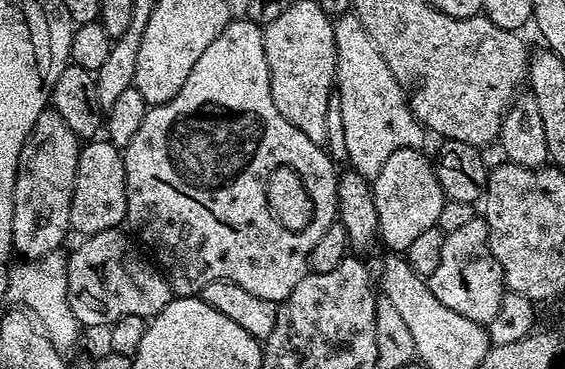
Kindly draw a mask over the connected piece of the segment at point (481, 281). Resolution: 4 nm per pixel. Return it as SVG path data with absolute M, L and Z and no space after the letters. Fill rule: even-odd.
M476 216L468 220L468 224L456 228L456 232L446 235L444 248L440 248L440 264L436 264L436 272L428 275L428 281L432 296L436 296L440 304L472 321L490 323L492 316L496 316L500 309L504 283L500 264L496 256L492 256L485 217Z

